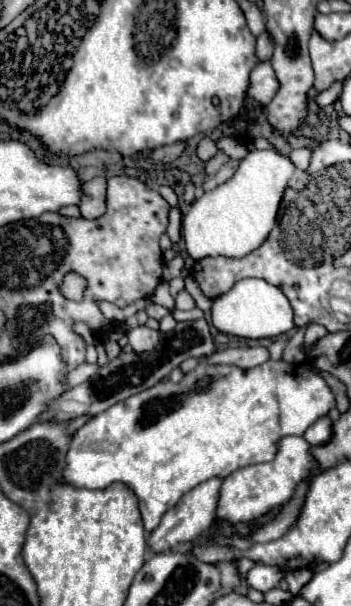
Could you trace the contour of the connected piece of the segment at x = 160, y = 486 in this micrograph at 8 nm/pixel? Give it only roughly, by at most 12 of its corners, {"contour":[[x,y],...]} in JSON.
{"contour":[[310,363],[208,365],[92,417],[62,483],[144,529],[334,407]]}

